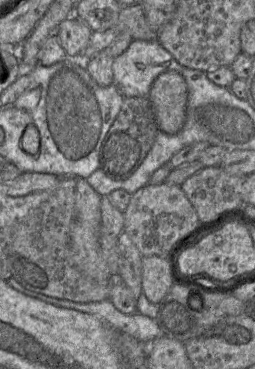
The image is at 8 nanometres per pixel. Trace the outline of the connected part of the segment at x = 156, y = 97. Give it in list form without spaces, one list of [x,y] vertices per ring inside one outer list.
[[[176,71],[161,73],[153,82],[149,100],[159,130],[177,134],[186,120],[188,89],[185,79]]]

